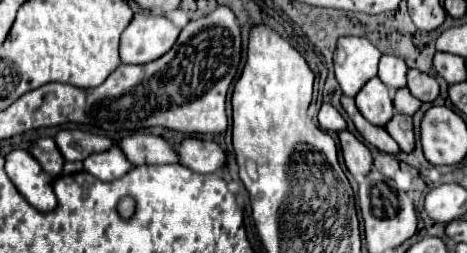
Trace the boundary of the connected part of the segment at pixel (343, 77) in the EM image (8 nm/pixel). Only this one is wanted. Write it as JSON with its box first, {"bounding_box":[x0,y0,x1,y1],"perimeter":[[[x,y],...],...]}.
{"bounding_box":[334,36,380,96],"perimeter":[[[342,36],[334,50],[336,80],[346,96],[356,96],[358,90],[376,76],[380,50],[362,36]]]}

